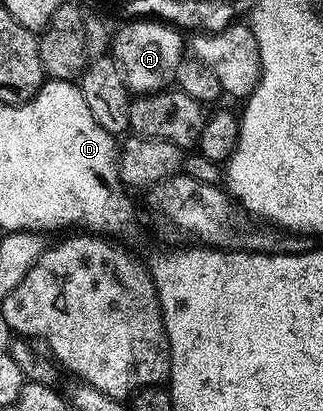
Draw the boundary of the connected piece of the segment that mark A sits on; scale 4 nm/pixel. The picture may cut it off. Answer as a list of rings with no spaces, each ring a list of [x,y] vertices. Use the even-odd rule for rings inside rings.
[[[138,18],[126,22],[117,29],[117,35],[112,43],[116,63],[124,77],[124,83],[131,93],[149,94],[161,92],[166,84],[175,79],[179,64],[184,59],[182,53],[183,33],[177,27],[168,23],[155,22],[150,18]]]

